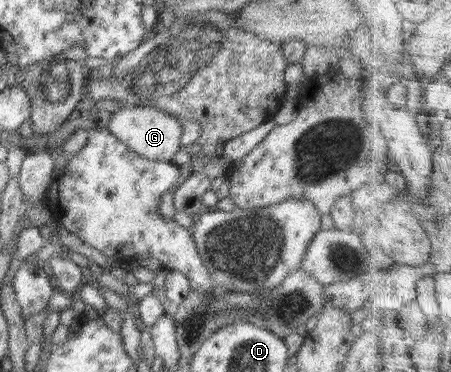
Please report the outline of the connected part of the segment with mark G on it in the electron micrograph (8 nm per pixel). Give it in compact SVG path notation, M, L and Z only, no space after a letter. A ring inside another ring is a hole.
M122 105L110 119L108 131L113 133L123 144L127 145L133 152L153 161L164 161L172 163L172 160L181 148L181 123L178 117L170 115L157 107Z

